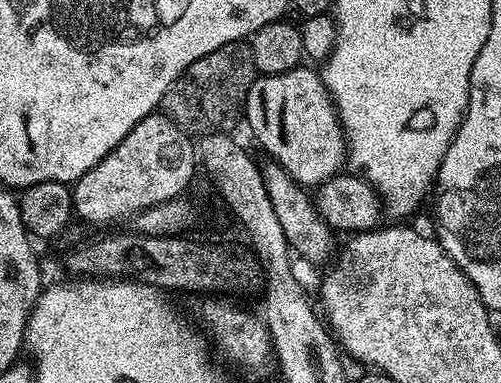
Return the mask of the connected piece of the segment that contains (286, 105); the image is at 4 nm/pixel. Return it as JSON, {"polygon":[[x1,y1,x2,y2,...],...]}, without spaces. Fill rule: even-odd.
{"polygon":[[300,67,293,71,285,71,281,75,259,75,251,84,245,106,245,125,251,128,259,145,268,153,274,164,280,165,297,184,304,187,319,187,331,177,338,174,345,165,349,148,345,140,343,124,339,112,335,109,335,98,327,90,327,84,318,72,308,67]]}

